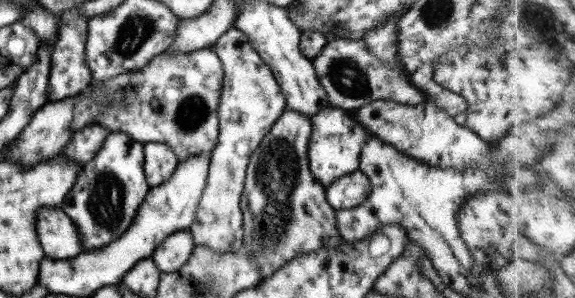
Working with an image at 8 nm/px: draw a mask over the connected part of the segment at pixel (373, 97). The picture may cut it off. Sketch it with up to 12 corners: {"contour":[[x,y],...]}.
{"contour":[[327,40],[312,59],[330,106],[427,101],[367,43]]}

